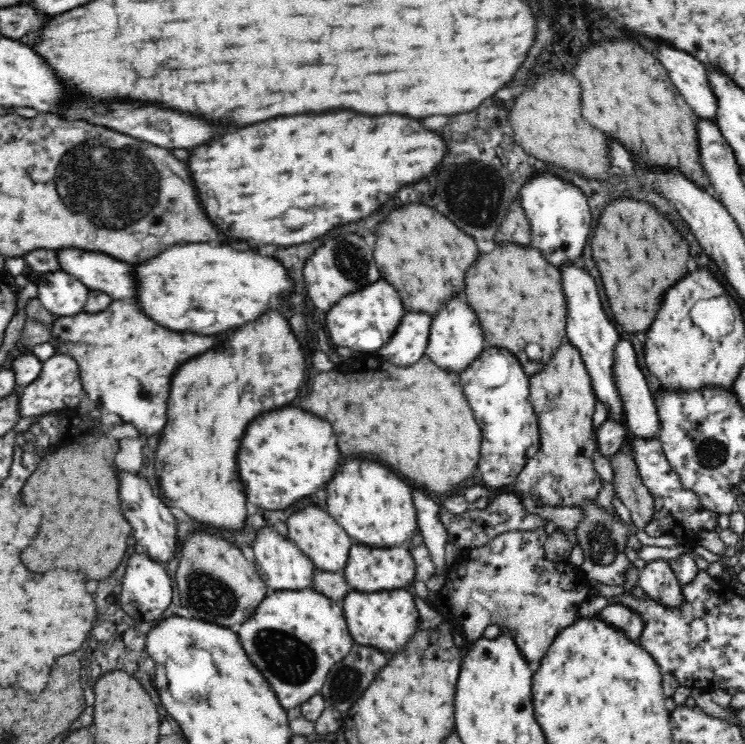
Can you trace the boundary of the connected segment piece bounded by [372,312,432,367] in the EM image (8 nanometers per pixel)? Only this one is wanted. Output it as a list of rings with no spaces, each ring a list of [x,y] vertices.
[[[404,312],[404,318],[392,340],[373,355],[384,358],[394,366],[414,366],[426,355],[432,319],[420,312]]]

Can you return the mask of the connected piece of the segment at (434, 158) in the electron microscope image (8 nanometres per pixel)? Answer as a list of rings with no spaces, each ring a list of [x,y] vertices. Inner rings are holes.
[[[338,110],[314,116],[282,116],[228,134],[206,148],[194,150],[190,170],[206,212],[234,240],[248,240],[256,246],[292,246],[316,240],[338,226],[370,218],[402,188],[428,178],[442,164],[446,154],[448,144],[444,136],[424,128],[420,120],[396,114],[358,116],[352,110]],[[290,210],[302,210],[310,218],[296,224],[286,216]]]

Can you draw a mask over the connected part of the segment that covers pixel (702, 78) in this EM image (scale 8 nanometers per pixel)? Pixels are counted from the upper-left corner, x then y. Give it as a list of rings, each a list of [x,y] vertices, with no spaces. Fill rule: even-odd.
[[[658,44],[660,62],[699,120],[718,124],[718,100],[702,63],[670,45]]]

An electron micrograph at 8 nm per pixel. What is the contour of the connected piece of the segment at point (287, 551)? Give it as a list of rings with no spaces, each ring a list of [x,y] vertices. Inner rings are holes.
[[[274,528],[259,530],[252,549],[258,574],[260,574],[260,579],[267,584],[269,592],[313,589],[315,566],[294,543],[281,536]]]

